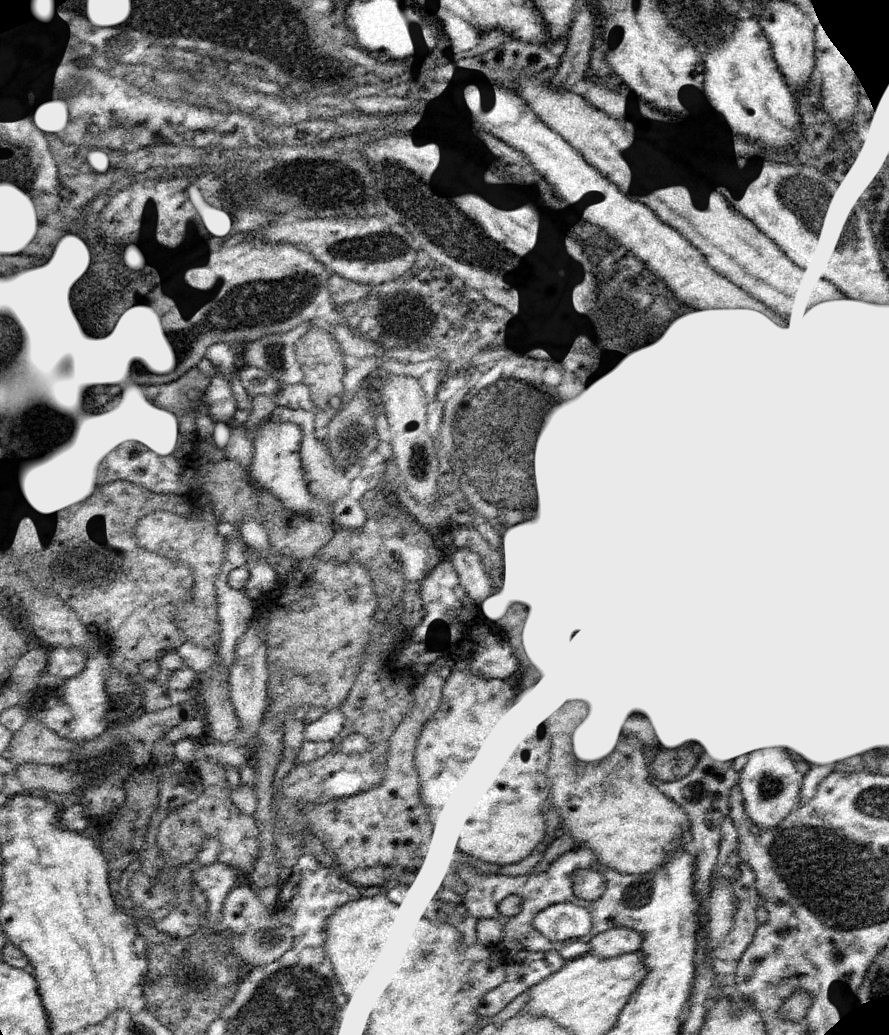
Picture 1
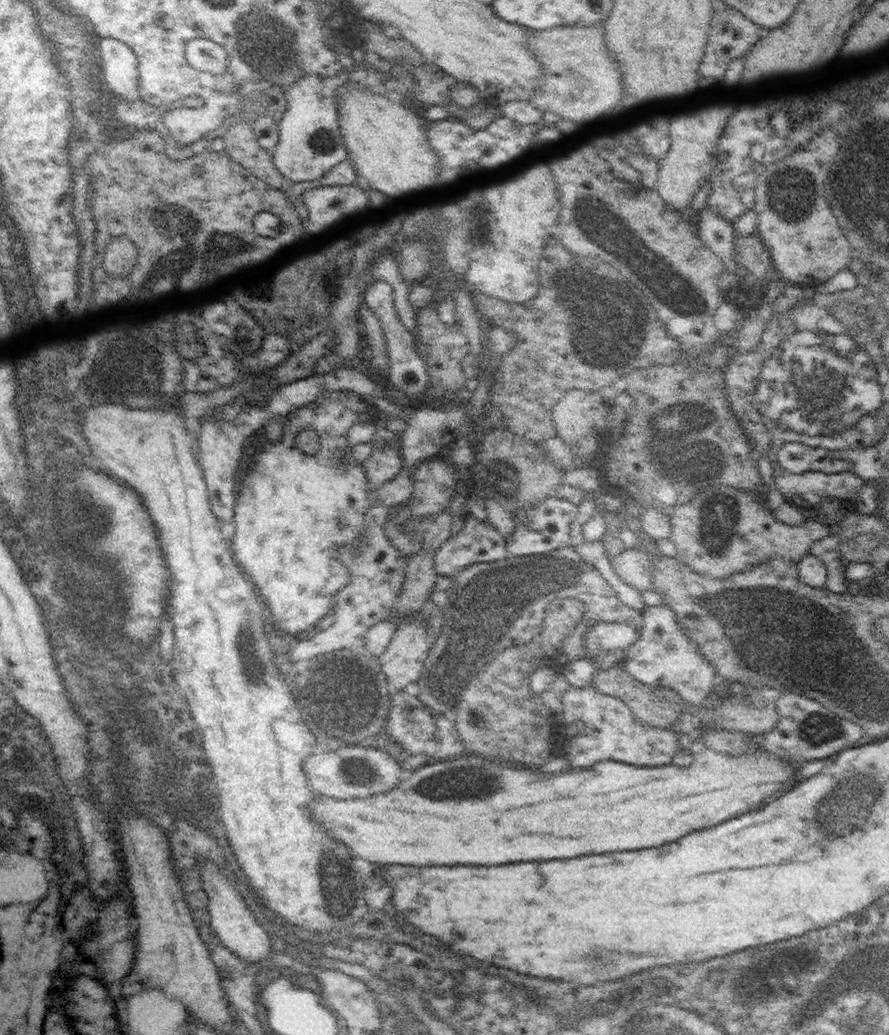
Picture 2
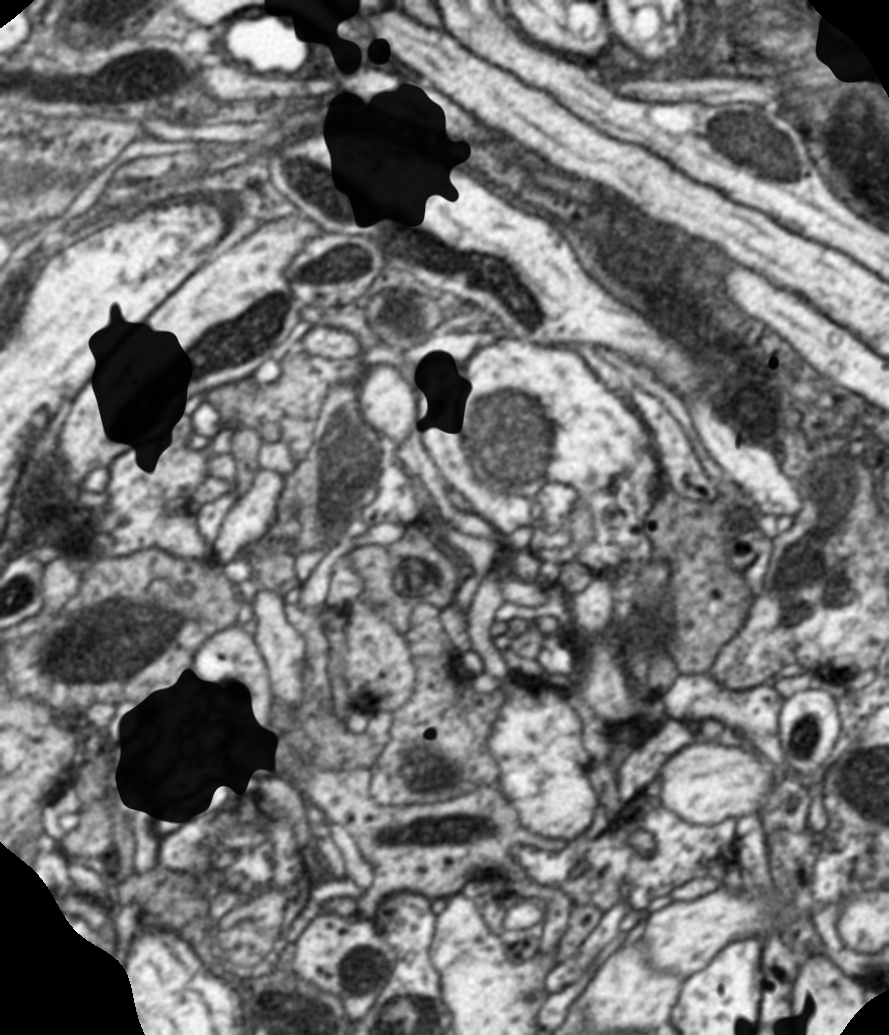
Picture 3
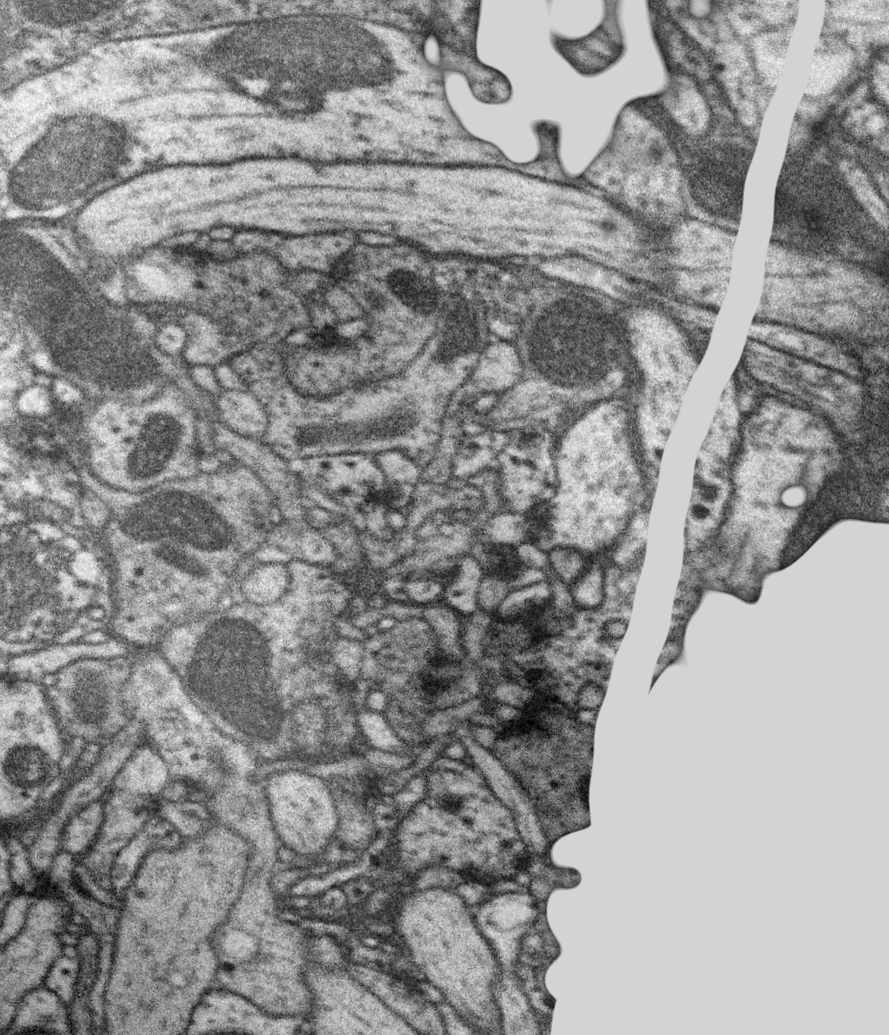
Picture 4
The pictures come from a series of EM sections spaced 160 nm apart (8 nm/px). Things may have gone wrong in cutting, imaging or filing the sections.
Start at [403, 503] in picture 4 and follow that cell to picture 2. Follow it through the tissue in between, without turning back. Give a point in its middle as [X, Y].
[479, 542]

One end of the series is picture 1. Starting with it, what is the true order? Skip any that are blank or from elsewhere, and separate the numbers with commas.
1, 3, 2, 4

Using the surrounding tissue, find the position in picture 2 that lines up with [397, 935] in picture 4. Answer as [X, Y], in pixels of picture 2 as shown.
[420, 122]

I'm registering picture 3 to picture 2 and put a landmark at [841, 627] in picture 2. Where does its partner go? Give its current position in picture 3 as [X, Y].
[66, 683]

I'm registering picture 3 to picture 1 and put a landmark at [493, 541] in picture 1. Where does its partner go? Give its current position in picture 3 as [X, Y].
[512, 537]

